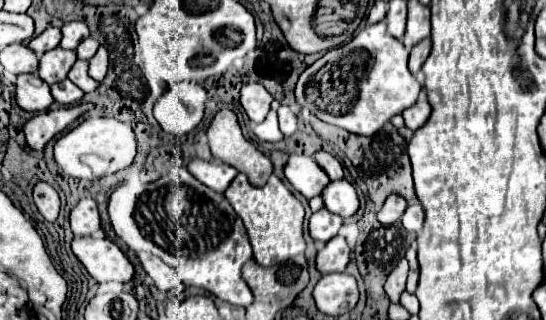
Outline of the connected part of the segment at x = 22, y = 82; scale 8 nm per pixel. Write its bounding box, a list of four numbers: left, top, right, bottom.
[16,74,54,112]

